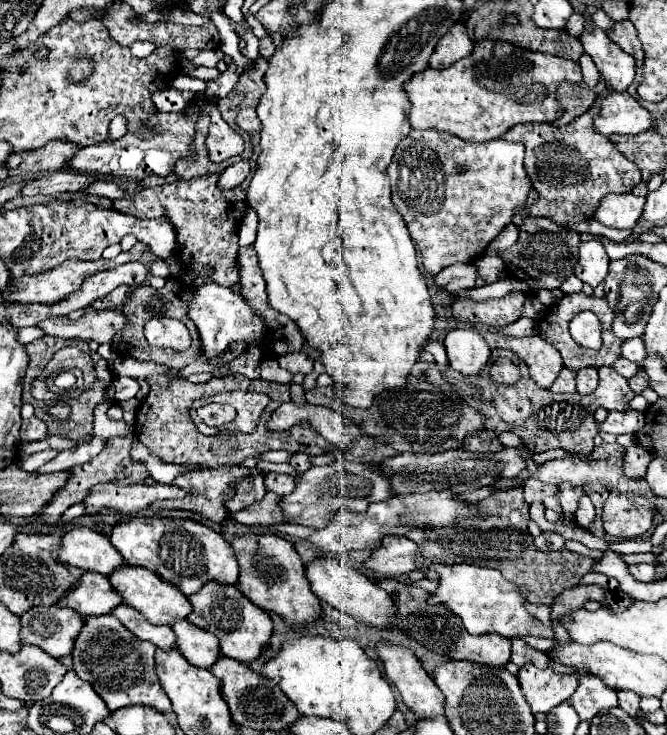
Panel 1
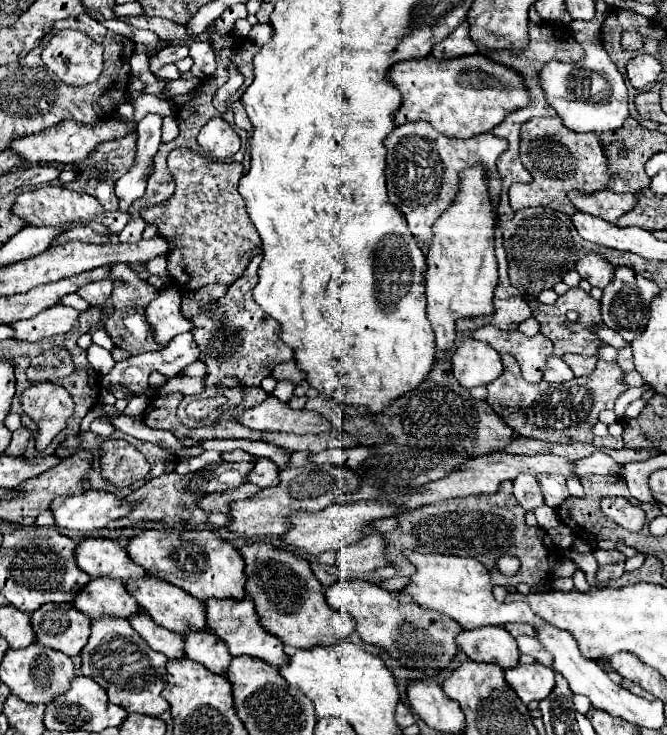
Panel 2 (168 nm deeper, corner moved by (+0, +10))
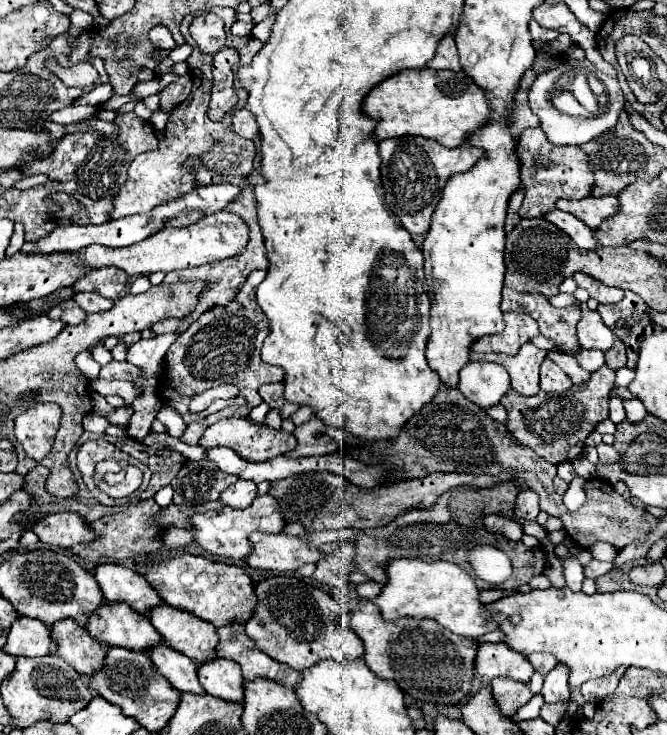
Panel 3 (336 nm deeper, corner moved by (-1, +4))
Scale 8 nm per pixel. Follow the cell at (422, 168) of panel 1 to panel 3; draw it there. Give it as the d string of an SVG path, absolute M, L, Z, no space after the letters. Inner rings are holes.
M424 137L384 139L378 143L378 153L382 157L380 175L386 191L386 205L412 235L426 235L430 217L440 201L440 193L448 177L452 173L468 171L480 157L484 157L484 151L472 147L470 143L462 143L456 149L446 149L440 143Z

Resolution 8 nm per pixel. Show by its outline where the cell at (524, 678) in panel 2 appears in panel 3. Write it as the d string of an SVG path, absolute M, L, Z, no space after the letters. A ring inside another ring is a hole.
M504 677L492 679L490 689L492 689L492 697L504 717L512 717L520 707L524 707L532 699L528 685L516 683L516 681L504 679Z

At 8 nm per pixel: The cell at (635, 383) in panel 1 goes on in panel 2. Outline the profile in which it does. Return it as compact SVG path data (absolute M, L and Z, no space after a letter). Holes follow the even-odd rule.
M627 345L623 351L619 351L619 355L617 355L617 363L621 365L621 369L623 369L625 373L635 371L635 367L633 367L633 353L631 353L631 347L629 347L629 345Z

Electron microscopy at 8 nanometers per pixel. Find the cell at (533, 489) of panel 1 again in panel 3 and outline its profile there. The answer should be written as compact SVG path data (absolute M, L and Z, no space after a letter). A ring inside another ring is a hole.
M520 491L514 503L514 515L522 519L536 519L538 513L540 513L540 507L536 503L536 495L532 495L530 491Z

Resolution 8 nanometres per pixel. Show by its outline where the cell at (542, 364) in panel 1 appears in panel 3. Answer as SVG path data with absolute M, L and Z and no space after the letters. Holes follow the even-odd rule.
M528 343L524 349L520 349L518 355L500 355L500 353L474 353L470 351L470 359L472 361L489 361L502 365L512 379L512 389L520 395L536 395L540 391L538 387L538 371L540 371L540 363L546 357L546 351L534 347L532 343Z

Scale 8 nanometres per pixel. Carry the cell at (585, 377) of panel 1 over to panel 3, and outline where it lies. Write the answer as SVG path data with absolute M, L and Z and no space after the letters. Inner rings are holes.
M548 351L548 359L552 359L556 365L560 365L560 369L572 379L574 385L582 385L582 383L590 377L590 373L584 371L584 369L576 363L576 359L574 359L572 355L568 355L568 353Z

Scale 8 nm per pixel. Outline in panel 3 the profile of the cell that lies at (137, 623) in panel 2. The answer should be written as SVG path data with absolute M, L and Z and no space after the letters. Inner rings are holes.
M160 643L160 647L156 647L156 651L148 651L148 655L150 655L152 663L156 665L158 673L164 675L176 691L204 695L204 689L196 677L198 665L192 659L180 655L178 651L172 651L166 643Z

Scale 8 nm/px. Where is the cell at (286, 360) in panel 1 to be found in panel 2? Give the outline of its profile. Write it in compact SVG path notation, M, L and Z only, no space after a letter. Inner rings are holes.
M295 361L279 363L279 365L273 369L271 375L273 375L277 381L281 381L281 379L289 379L289 381L293 381L295 385L299 385L299 383L305 379L305 373L297 367Z

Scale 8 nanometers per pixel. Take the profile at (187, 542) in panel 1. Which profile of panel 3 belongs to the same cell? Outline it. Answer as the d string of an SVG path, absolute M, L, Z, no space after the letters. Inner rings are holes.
M184 553L180 559L170 559L166 563L154 565L146 579L168 605L200 617L212 623L216 629L230 623L246 623L254 615L256 593L252 579L242 567L222 565L200 555L196 557Z

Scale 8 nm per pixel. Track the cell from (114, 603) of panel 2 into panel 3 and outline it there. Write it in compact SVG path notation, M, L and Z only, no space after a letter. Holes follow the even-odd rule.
M126 603L108 605L108 611L94 615L92 623L88 623L88 633L102 645L124 647L140 653L162 643L162 637L152 627L150 619L146 615L136 615Z

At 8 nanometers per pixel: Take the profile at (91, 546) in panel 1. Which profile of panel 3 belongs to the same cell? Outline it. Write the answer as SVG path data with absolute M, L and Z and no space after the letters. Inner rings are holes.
M110 563L98 565L94 577L100 585L100 591L110 603L126 603L132 611L140 615L148 615L150 609L164 605L150 583L132 569Z

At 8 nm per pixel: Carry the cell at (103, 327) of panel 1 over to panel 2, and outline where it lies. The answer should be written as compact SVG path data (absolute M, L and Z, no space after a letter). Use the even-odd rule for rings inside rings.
M53 305L51 309L45 309L43 313L15 321L11 323L15 329L15 339L25 339L25 341L41 341L43 337L53 337L53 335L63 335L71 331L73 323L79 319L79 311L73 307L65 305Z

